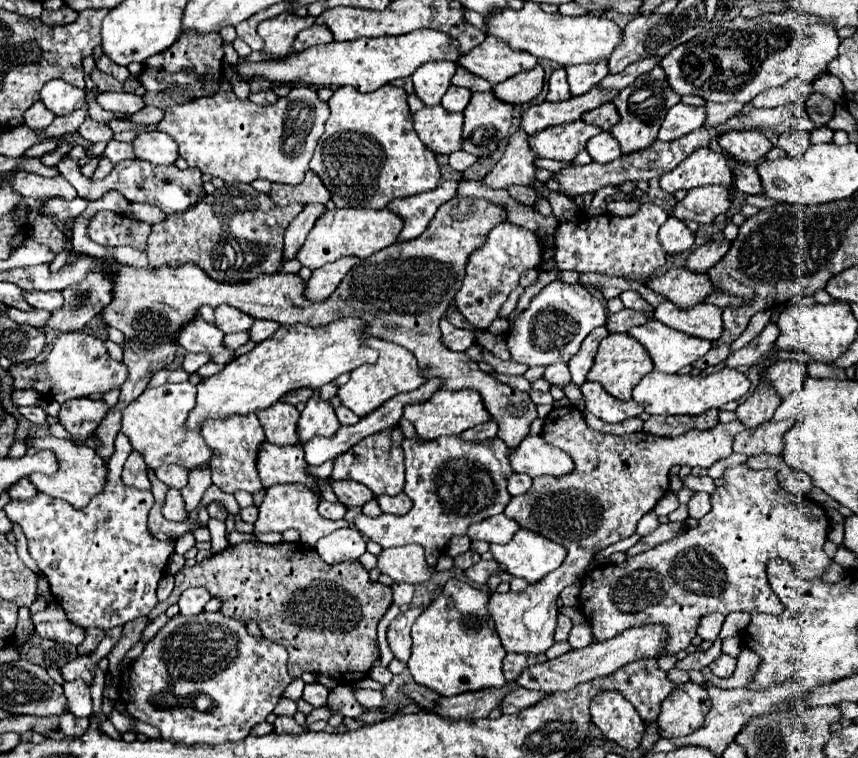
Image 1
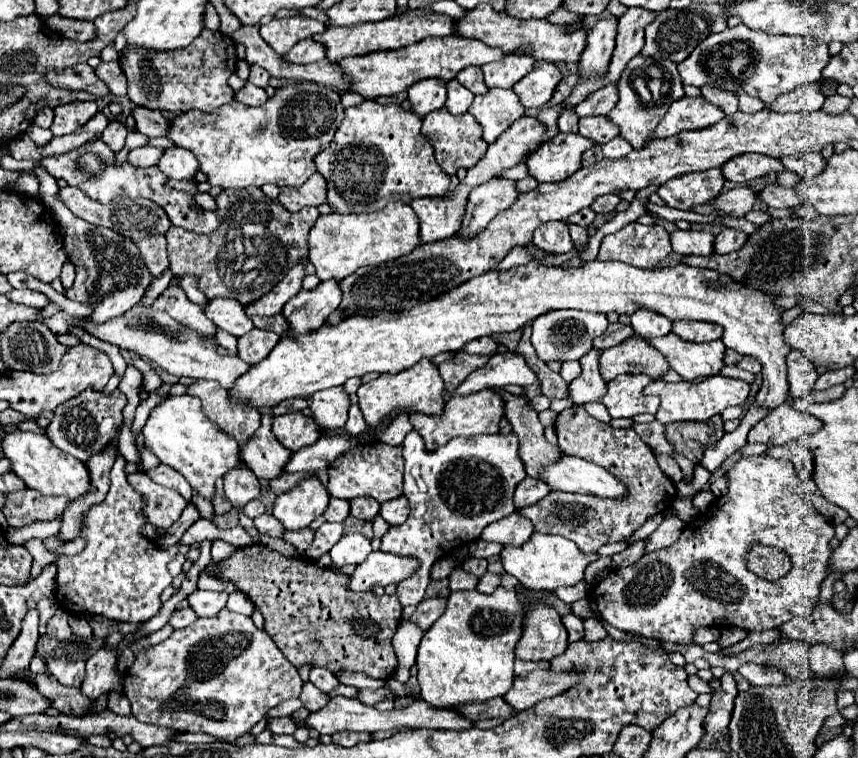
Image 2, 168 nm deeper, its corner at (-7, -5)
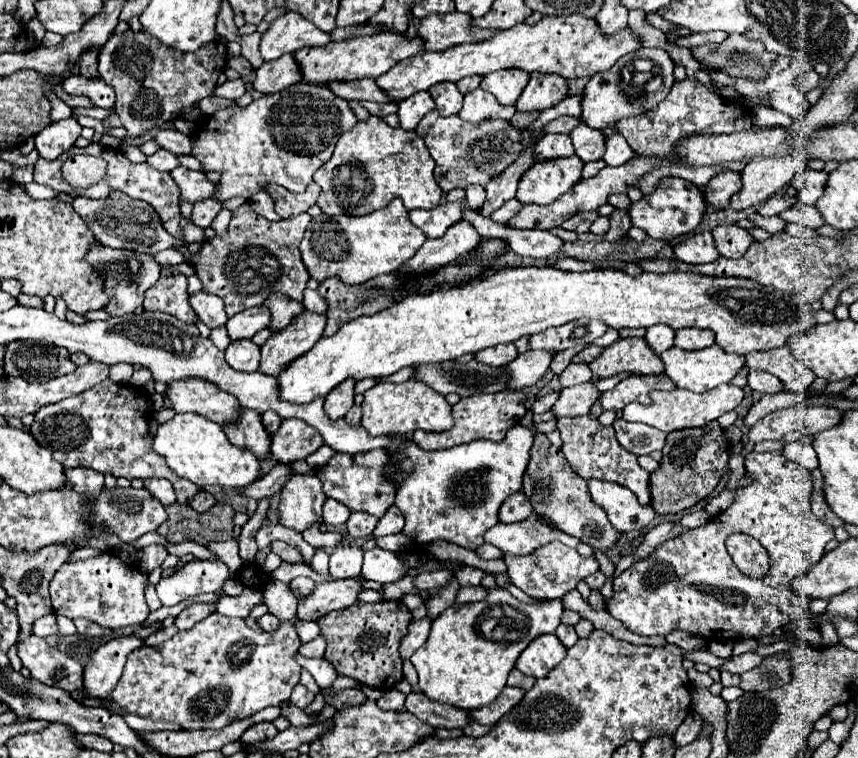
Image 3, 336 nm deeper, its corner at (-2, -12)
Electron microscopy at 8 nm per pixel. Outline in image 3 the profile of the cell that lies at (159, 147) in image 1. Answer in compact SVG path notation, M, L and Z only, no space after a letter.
M178 166L170 172L170 176L178 184L180 202L196 202L196 200L212 198L214 182L210 182L204 172L196 172L196 170L188 170L184 166Z

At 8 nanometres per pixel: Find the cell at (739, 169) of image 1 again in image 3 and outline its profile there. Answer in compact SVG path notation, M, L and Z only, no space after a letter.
M796 202L792 204L788 210L780 212L778 214L782 220L786 222L796 222L796 224L802 224L802 226L808 226L808 228L818 228L824 224L822 216L816 212L814 206L806 206L802 202Z

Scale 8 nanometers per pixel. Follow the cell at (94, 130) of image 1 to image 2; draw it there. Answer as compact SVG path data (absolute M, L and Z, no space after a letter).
M99 111L91 121L87 121L87 125L83 125L83 129L91 131L91 133L103 133L105 127L107 127L107 123L109 123L109 119Z

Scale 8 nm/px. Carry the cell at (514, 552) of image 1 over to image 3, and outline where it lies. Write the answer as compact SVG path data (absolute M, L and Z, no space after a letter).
M562 542L544 544L542 548L534 550L534 554L526 554L526 556L504 556L504 562L508 566L510 582L520 590L524 590L526 594L540 600L562 598L564 594L574 590L580 580L584 580L586 576L594 574L600 568L594 556L582 558L574 548L568 548Z

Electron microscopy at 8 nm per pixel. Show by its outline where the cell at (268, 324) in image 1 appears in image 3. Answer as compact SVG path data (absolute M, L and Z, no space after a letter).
M252 340L230 342L230 346L226 348L226 362L234 370L254 372L258 370L258 364L260 364L260 346L254 344Z

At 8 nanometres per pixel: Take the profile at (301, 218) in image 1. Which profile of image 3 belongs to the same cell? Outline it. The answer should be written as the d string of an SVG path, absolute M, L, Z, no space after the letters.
M260 304L232 316L226 328L230 340L242 340L242 338L252 338L258 330L268 328L268 324L270 324L270 310L264 304Z

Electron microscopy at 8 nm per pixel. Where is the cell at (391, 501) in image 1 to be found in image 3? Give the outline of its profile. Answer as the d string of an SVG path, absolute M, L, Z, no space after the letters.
M390 506L386 510L386 514L380 518L380 522L374 530L374 536L380 538L380 536L386 536L386 534L398 534L398 532L402 532L402 528L404 528L402 512L396 506Z

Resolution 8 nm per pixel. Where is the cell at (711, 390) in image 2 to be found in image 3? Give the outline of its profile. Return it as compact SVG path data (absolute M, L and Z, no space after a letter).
M722 384L722 386L716 386L714 390L708 390L708 392L702 392L702 394L694 394L694 392L686 392L686 390L680 390L680 388L674 388L670 392L662 392L662 390L654 390L650 392L650 398L652 398L652 404L650 406L642 406L638 402L632 402L628 404L622 412L624 412L624 420L628 422L644 422L648 426L654 426L662 432L674 432L674 430L682 430L682 428L694 428L694 426L706 426L708 422L720 418L724 412L730 412L734 410L742 398L744 398L744 392L742 388L738 386L732 386L732 384Z

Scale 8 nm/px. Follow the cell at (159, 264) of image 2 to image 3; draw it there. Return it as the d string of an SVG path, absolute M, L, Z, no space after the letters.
M162 250L162 252L154 254L154 260L160 266L166 266L166 264L182 264L184 262L184 256L178 250Z

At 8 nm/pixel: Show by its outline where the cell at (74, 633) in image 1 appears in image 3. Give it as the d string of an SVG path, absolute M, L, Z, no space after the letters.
M50 614L50 616L44 616L42 620L36 620L36 622L34 622L34 634L36 634L36 636L40 636L40 638L46 638L46 636L58 634L56 616L54 616L54 614Z

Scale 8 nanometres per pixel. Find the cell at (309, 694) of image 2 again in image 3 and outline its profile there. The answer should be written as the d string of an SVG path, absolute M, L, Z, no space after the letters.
M298 684L294 690L292 690L292 696L290 696L290 702L302 710L306 710L310 706L310 702L314 700L314 694L308 692L302 684Z

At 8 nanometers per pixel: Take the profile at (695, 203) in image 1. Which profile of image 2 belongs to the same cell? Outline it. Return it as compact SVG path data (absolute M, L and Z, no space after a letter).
M735 187L719 195L713 201L713 207L725 211L731 217L745 217L753 209L755 199L757 199L757 191L753 191L751 187Z

